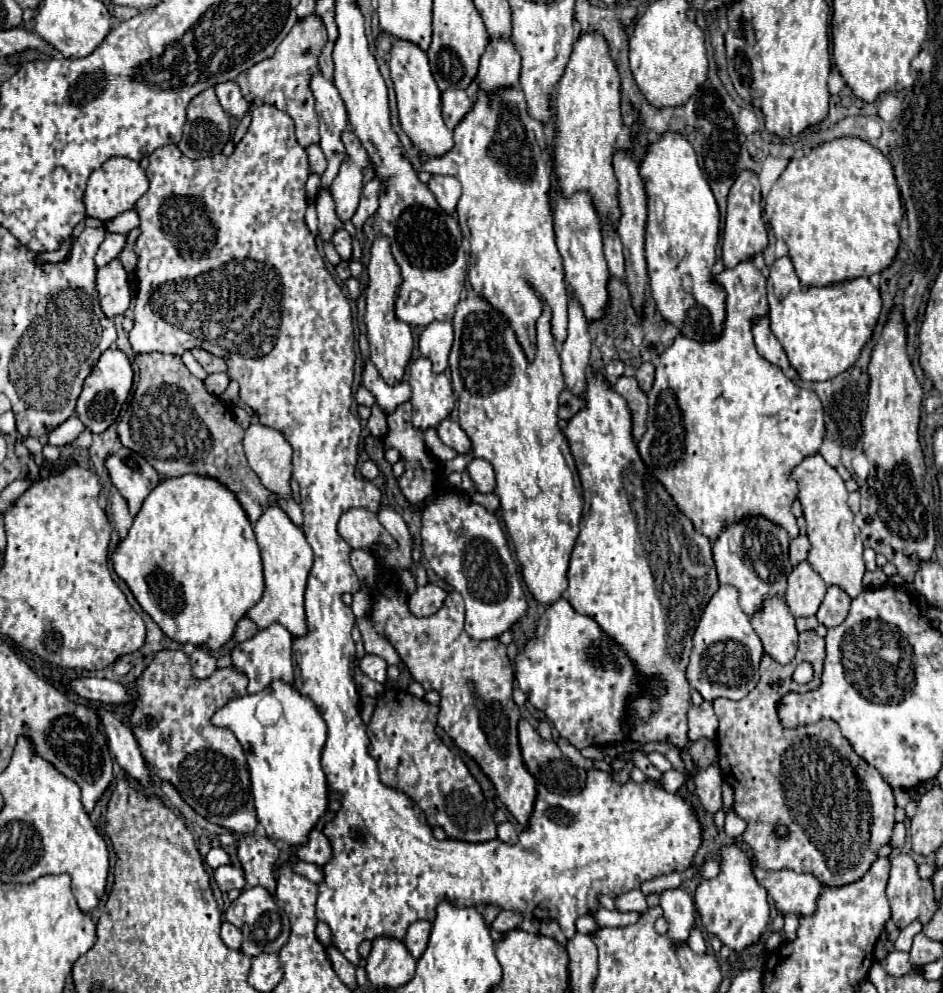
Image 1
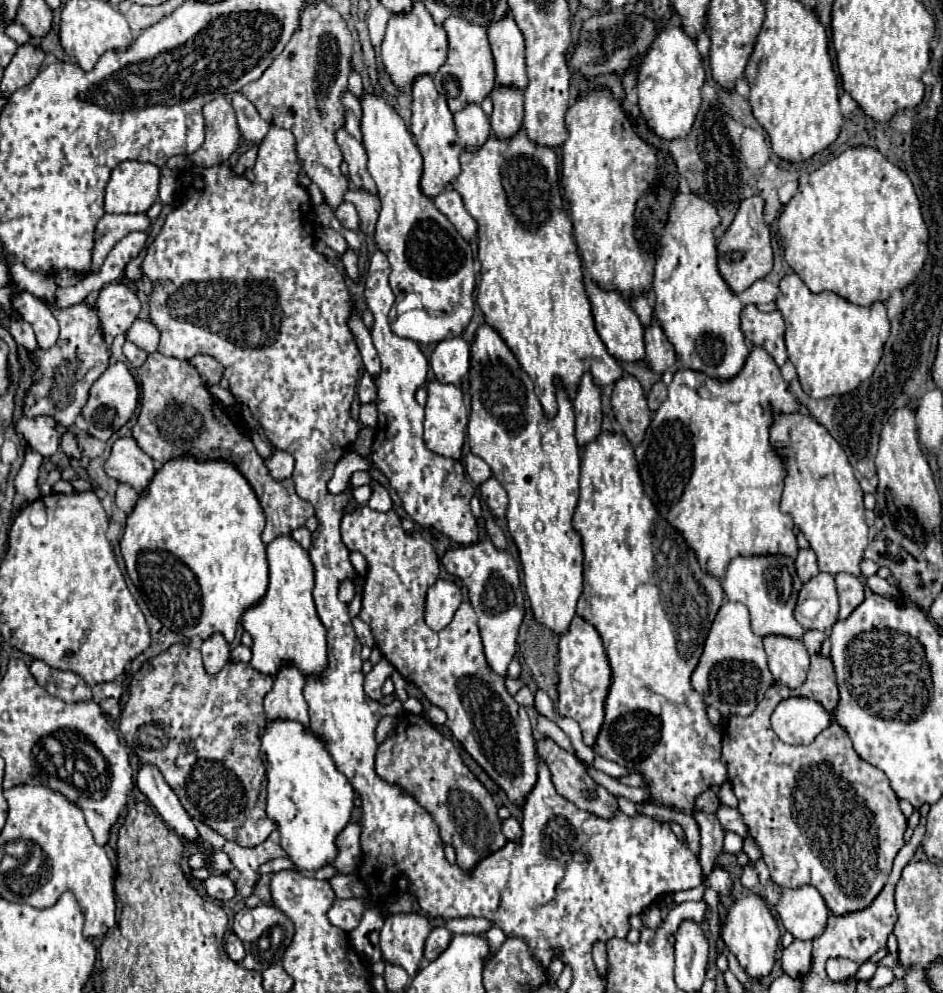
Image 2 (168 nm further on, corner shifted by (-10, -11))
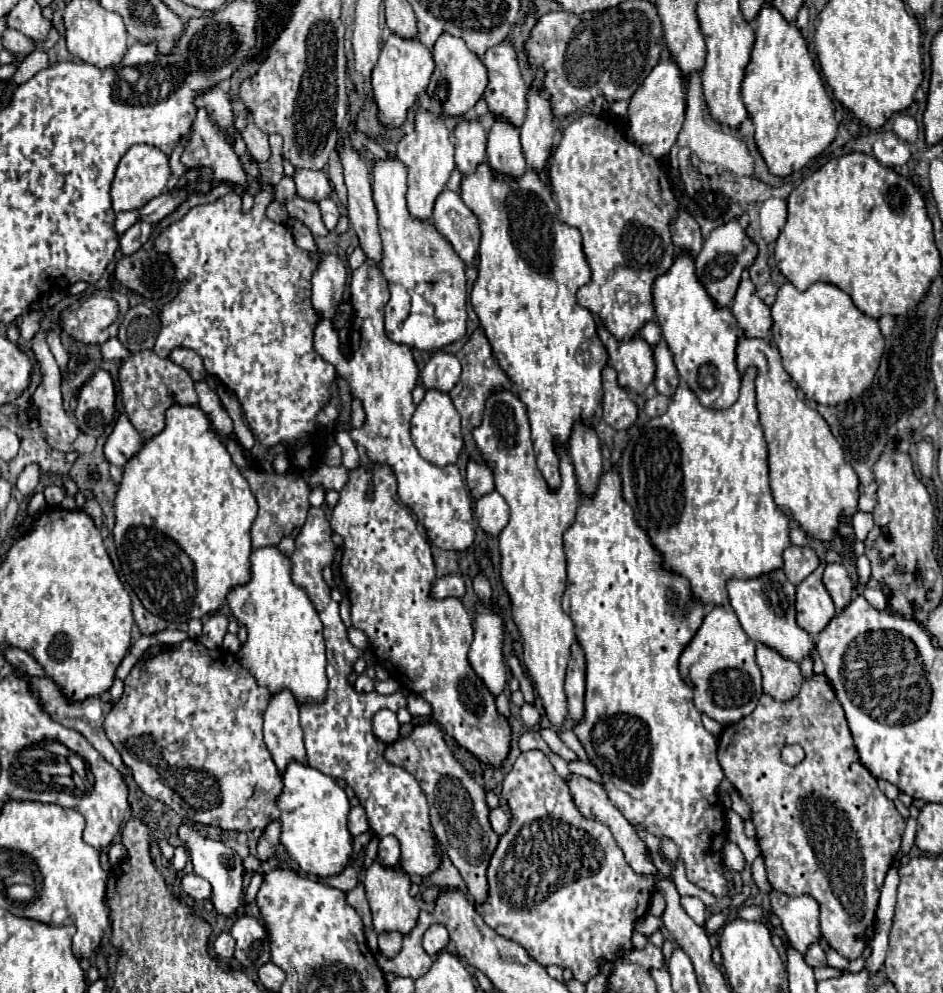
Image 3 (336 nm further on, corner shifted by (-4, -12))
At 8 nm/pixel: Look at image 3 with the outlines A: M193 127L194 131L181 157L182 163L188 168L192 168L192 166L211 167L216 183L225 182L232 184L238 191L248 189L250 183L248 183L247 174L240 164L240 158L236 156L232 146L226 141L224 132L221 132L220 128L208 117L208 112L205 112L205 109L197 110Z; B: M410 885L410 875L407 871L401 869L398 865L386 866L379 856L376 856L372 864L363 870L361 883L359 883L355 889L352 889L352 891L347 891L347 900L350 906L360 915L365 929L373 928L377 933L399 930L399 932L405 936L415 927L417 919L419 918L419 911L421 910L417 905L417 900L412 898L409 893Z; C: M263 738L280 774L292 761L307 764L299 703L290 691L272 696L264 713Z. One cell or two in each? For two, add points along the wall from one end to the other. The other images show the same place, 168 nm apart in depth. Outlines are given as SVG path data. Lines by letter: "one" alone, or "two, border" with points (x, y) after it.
A: one
B: two, border (361, 882), (371, 912), (373, 927)
C: one

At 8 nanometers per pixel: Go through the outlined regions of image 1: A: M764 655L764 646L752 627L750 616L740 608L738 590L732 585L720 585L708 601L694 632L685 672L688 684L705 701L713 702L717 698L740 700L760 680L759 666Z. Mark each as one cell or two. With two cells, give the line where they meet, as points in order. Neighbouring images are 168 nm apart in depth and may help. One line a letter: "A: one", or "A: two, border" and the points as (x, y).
A: one

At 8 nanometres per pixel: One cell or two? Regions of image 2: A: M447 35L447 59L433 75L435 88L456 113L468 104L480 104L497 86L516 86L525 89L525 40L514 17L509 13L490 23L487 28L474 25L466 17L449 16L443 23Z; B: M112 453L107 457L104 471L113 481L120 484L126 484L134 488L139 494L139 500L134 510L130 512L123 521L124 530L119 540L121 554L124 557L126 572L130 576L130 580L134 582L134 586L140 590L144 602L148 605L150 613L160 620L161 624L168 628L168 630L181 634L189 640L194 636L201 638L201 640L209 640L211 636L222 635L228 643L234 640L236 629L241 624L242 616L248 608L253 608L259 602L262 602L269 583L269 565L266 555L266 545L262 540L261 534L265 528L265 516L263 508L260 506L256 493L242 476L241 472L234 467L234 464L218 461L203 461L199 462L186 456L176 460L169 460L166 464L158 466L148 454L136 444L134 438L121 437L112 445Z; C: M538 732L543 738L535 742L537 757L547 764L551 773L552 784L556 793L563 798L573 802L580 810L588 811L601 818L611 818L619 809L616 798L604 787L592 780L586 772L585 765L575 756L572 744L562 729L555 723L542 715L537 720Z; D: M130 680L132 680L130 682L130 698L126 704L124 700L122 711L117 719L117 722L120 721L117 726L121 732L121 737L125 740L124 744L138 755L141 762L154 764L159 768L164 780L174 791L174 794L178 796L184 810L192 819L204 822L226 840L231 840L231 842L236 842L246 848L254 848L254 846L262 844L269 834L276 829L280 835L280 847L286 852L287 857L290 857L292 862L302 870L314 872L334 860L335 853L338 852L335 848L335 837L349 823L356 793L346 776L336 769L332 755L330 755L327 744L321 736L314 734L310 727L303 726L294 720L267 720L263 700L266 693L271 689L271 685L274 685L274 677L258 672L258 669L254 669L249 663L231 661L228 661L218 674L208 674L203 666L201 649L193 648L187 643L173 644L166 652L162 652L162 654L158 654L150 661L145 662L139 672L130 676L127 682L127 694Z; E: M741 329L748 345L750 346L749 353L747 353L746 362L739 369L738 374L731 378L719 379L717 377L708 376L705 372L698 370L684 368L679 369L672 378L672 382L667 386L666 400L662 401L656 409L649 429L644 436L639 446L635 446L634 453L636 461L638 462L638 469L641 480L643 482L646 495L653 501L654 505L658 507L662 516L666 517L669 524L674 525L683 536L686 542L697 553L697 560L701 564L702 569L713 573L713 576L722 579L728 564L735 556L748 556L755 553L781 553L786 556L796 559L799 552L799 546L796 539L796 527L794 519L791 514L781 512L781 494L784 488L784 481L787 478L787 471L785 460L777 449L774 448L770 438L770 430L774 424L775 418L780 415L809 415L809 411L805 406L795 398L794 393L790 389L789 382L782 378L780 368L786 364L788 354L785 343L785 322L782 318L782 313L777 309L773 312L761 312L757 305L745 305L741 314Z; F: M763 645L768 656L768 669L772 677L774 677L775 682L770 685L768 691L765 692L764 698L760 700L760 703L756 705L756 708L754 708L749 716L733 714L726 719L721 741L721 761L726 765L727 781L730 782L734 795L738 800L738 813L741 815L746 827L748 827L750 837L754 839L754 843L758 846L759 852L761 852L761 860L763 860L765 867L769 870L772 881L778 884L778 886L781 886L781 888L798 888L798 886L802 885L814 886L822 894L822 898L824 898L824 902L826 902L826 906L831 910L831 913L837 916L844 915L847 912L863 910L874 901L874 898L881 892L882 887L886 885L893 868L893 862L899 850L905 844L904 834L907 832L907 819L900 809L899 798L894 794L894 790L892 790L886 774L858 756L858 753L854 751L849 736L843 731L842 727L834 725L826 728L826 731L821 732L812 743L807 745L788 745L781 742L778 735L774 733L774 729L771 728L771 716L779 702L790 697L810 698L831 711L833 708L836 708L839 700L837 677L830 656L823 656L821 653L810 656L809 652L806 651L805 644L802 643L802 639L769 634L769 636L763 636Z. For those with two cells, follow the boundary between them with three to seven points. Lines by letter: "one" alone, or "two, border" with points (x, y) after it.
A: two, border (487, 28), (486, 33), (494, 63), (494, 80), (497, 85)
B: two, border (158, 466), (147, 488), (139, 495)
C: two, border (543, 737), (550, 738), (560, 747), (574, 753)
D: two, border (266, 719), (258, 734), (259, 750), (265, 764), (264, 810), (276, 828)
E: two, border (750, 346), (752, 344), (761, 345), (780, 367)
F: two, border (810, 656), (805, 679), (800, 685), (792, 688), (779, 681), (775, 682)

